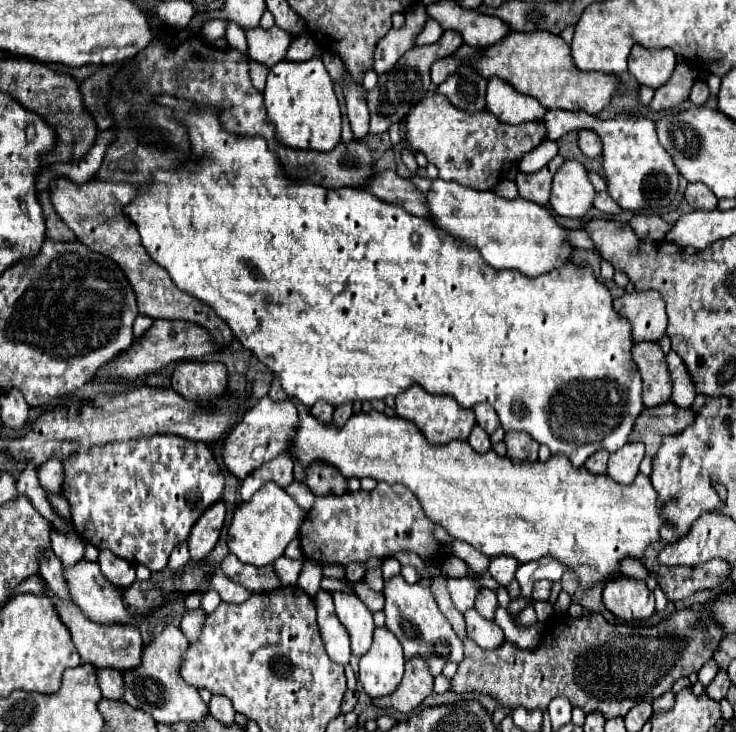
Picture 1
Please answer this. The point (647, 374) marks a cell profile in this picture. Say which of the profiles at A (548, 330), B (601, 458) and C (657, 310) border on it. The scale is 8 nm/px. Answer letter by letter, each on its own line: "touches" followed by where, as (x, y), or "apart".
A: touches (639, 375)
B: apart
C: touches (645, 341)

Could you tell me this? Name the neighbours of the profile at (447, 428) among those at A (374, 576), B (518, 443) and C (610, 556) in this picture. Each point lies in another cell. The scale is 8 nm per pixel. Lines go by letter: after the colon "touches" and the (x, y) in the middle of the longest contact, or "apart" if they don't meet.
A: apart
B: apart
C: touches (424, 434)

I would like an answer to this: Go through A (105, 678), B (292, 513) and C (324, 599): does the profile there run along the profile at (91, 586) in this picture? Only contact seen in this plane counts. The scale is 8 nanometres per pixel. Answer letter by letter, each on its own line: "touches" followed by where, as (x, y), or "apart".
A: apart
B: apart
C: apart

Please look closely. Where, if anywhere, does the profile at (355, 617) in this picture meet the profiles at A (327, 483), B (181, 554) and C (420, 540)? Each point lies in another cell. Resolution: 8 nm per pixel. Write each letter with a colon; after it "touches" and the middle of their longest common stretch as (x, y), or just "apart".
A: apart
B: apart
C: apart

